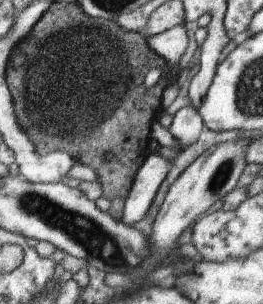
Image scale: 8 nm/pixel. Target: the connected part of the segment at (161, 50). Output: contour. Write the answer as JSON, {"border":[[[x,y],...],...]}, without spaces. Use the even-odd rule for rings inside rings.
{"border":[[[184,24],[149,37],[147,43],[152,50],[168,61],[172,71],[174,71],[173,67],[181,69],[185,65],[183,58],[185,58],[186,49],[188,49],[188,35]]]}

